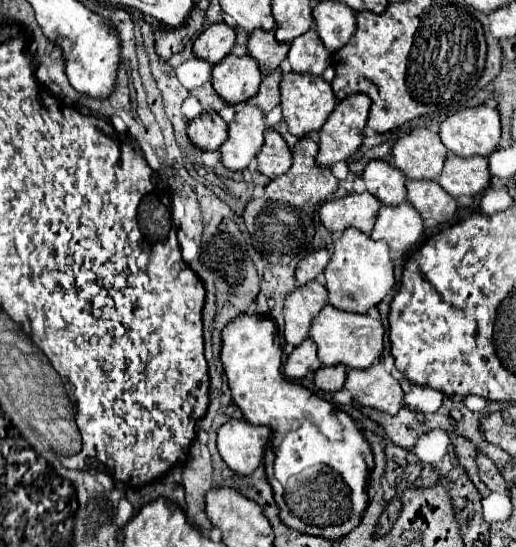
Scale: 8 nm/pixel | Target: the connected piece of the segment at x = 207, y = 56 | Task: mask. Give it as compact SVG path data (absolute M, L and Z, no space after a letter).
M212 24L208 30L204 30L196 42L194 42L194 54L208 64L216 66L226 58L236 44L236 32L228 24Z

